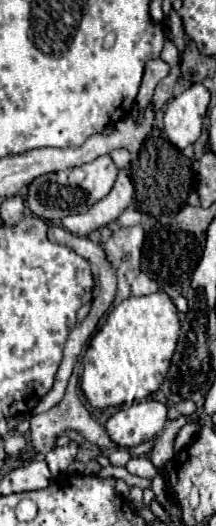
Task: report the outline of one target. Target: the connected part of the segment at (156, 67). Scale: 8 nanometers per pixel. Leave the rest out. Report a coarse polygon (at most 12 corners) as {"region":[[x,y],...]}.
{"region":[[162,59],[146,63],[142,87],[136,97],[138,109],[150,105],[156,85],[170,65]]}

